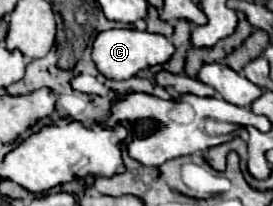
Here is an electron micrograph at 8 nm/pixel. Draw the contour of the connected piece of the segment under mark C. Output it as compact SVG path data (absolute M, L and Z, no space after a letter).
M126 28L126 30L104 30L104 32L100 32L94 40L92 60L94 60L96 68L106 78L110 78L110 80L128 80L128 78L136 76L140 70L144 70L148 66L168 62L172 58L172 54L174 54L174 44L166 36Z

